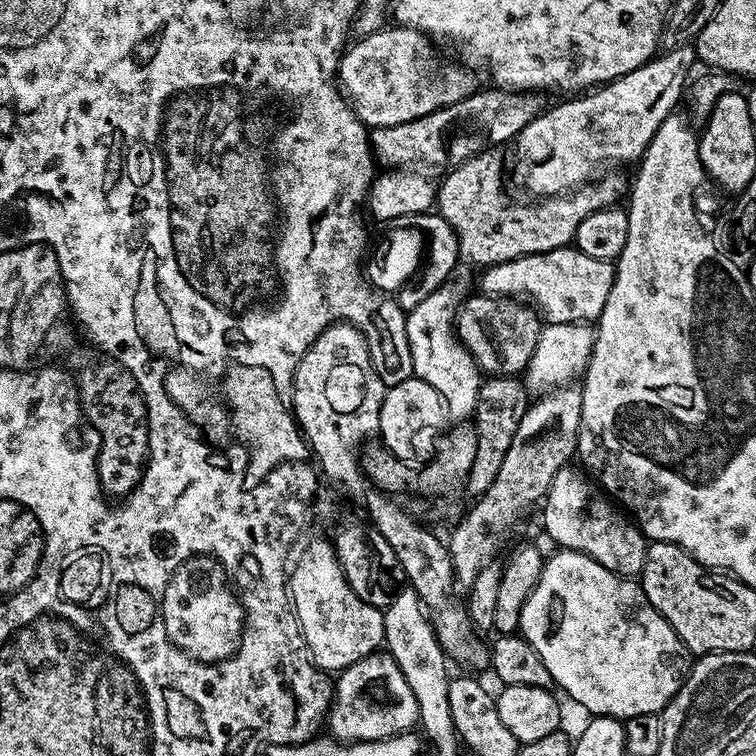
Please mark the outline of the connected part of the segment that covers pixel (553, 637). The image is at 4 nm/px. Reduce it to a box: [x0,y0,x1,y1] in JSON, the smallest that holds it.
[518,550,694,721]

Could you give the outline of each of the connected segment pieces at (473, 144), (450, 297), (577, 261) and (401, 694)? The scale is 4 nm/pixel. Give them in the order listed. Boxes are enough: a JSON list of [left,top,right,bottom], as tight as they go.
[[370,86,541,170],[406,282,482,422],[480,246,616,324],[326,650,419,744]]

